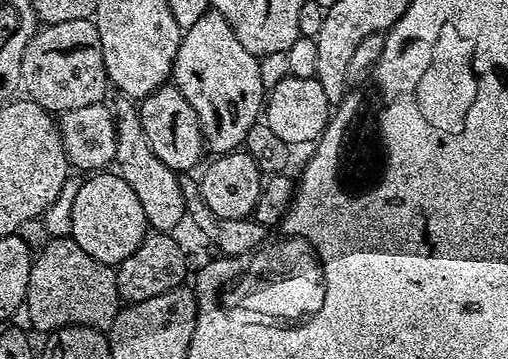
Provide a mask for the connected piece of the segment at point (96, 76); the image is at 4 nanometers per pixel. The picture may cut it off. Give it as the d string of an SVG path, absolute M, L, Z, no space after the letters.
M73 19L58 21L56 25L44 24L35 32L33 39L29 39L25 55L21 55L19 83L30 100L36 101L46 113L52 115L100 104L106 98L103 96L109 90L109 82L94 20Z

